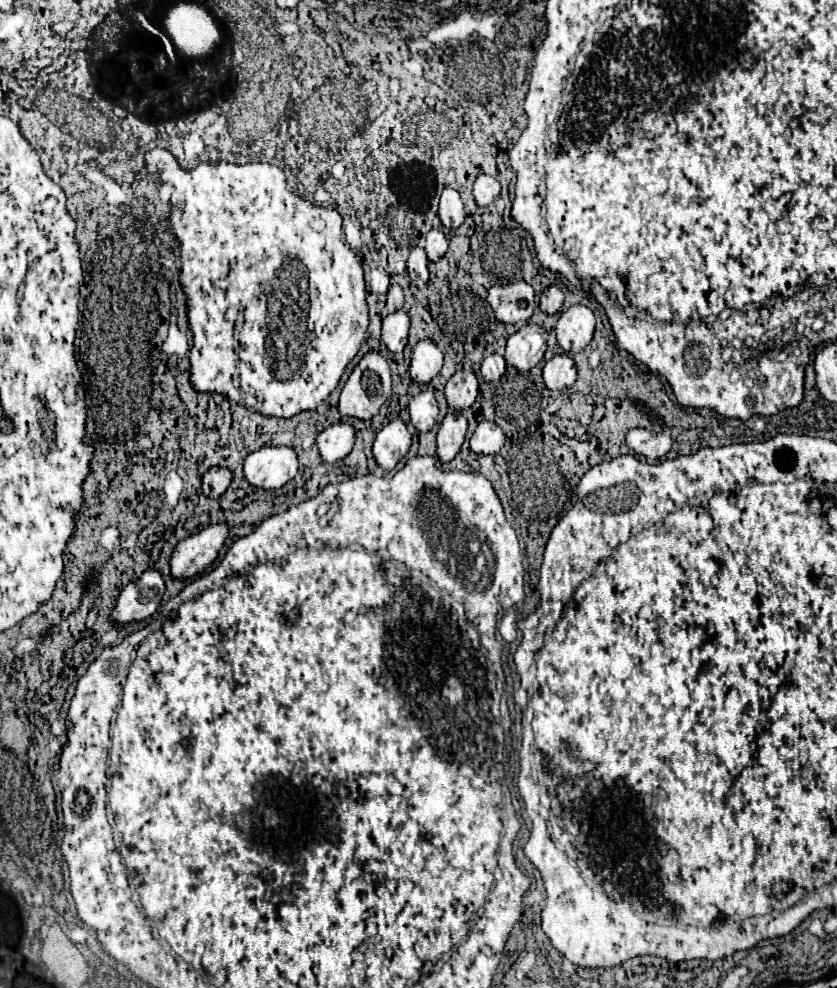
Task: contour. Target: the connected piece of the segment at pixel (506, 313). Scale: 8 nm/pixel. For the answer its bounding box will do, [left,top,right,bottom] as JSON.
[487,282,535,324]

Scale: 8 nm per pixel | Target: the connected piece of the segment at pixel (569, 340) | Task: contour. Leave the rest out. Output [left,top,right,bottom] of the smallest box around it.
[555,304,595,354]

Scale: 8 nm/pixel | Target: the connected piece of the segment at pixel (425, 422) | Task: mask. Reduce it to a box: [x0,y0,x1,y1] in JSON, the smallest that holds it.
[409,390,439,432]

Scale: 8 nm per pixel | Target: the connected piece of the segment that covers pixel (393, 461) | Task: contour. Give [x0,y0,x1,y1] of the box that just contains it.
[373,420,411,472]

